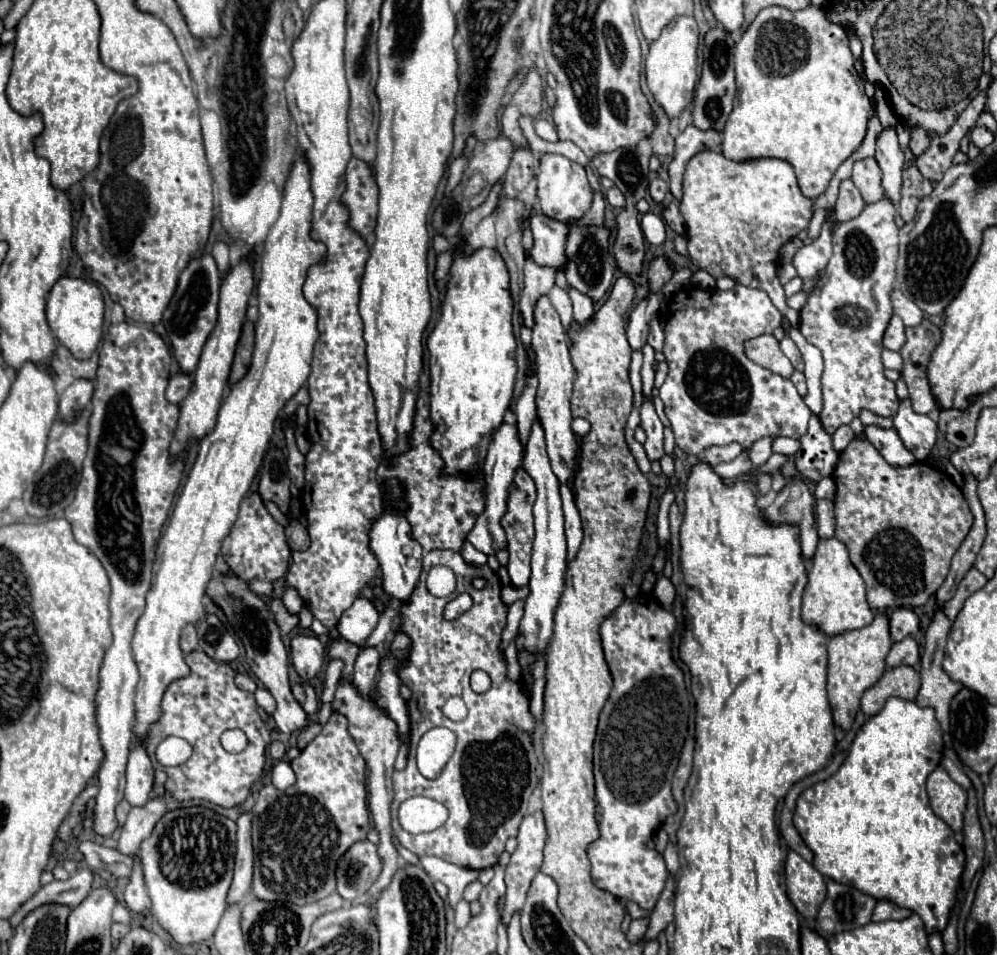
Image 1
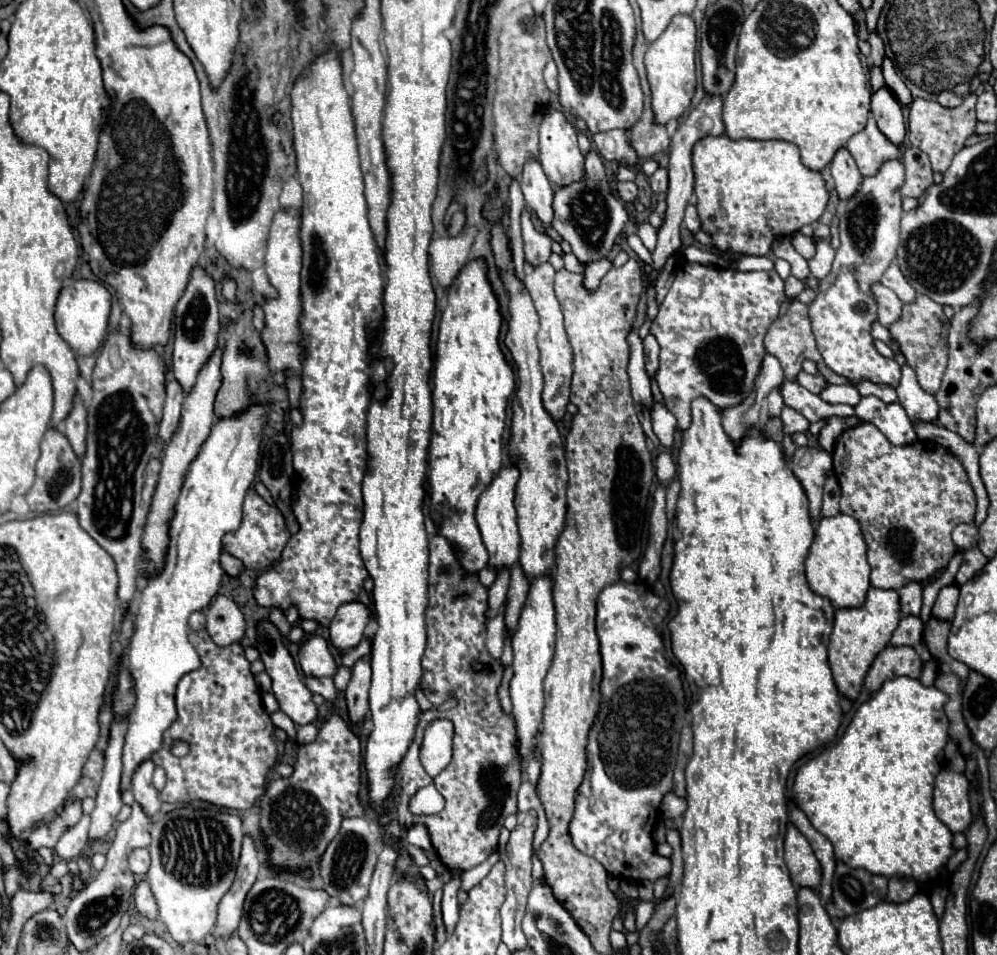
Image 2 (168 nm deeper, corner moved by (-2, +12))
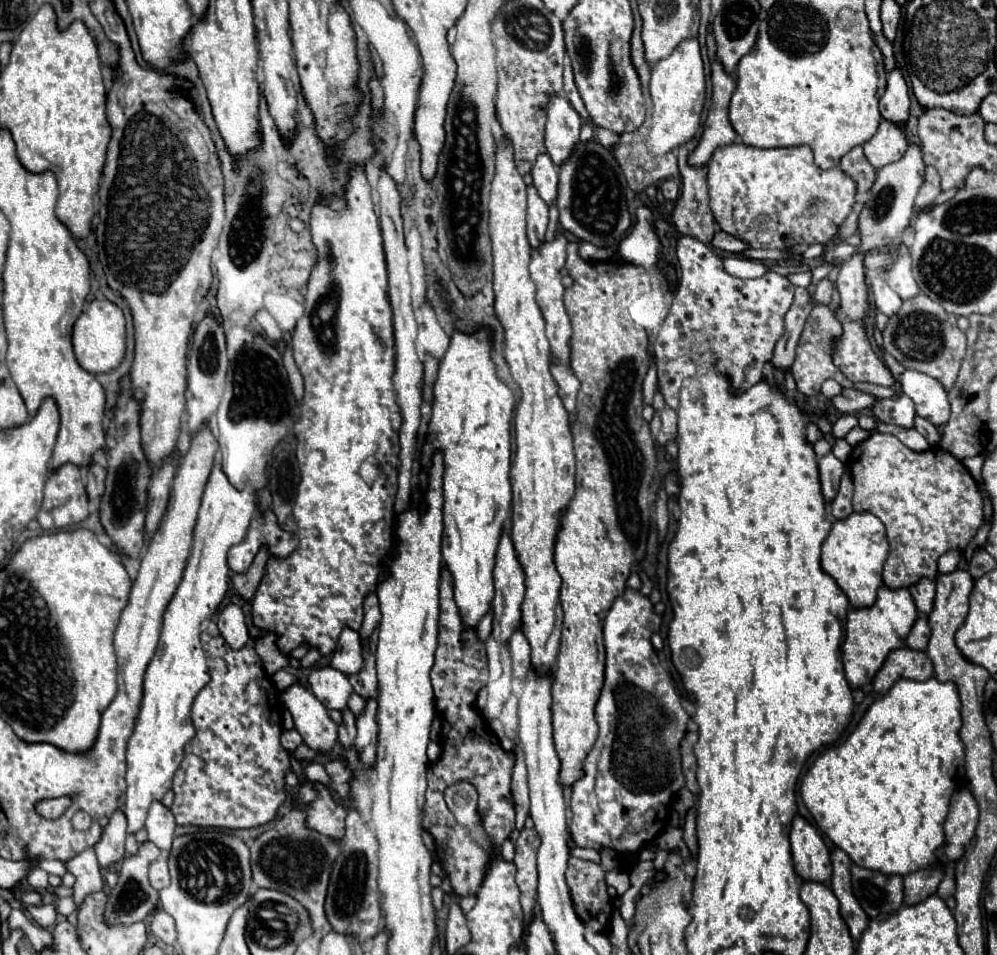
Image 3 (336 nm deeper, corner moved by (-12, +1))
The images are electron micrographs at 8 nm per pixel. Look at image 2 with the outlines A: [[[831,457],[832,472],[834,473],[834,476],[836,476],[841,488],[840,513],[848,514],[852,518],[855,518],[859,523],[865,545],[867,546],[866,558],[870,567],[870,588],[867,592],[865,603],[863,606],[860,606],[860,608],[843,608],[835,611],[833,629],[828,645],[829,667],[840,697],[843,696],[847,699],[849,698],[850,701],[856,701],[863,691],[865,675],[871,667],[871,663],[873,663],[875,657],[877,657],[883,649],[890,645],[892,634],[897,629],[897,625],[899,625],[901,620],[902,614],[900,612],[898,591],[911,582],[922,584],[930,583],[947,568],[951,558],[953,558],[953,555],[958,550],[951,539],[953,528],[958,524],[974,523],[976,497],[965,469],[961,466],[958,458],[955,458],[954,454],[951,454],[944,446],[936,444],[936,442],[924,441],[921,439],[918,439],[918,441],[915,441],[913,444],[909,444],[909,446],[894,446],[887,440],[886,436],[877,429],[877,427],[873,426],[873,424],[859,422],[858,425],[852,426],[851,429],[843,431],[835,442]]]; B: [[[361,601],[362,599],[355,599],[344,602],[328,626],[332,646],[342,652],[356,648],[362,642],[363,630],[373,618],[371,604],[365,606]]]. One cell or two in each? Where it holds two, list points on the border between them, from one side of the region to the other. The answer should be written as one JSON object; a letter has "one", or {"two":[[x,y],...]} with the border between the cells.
{"A":{"two":[[870,587],[895,589],[897,591]]},"B":"one"}

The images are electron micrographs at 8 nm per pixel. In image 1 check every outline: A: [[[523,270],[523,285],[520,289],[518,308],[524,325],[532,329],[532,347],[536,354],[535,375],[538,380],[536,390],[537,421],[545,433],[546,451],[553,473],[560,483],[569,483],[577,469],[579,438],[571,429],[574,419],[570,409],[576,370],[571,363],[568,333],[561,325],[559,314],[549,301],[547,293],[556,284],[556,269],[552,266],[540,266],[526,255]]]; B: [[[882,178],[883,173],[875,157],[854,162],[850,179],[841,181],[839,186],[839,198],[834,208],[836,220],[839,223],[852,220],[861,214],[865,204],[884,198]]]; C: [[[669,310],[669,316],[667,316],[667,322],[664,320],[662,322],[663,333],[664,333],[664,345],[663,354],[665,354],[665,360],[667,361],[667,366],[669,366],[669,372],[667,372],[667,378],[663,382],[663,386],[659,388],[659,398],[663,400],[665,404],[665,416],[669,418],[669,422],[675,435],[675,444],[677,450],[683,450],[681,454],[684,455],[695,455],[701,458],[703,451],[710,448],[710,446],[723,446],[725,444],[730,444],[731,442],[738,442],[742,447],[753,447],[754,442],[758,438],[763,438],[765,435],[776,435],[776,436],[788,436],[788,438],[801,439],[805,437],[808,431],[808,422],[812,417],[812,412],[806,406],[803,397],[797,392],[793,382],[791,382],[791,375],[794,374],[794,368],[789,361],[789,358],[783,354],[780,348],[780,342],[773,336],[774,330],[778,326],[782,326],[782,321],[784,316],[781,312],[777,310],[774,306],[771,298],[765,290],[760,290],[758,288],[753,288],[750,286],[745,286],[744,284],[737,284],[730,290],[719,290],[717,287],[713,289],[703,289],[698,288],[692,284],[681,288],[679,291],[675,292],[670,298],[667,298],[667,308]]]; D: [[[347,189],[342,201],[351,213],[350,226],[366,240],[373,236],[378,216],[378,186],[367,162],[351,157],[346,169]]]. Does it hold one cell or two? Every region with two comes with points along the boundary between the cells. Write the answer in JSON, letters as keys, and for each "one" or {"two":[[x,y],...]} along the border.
{"A":{"two":[[546,295],[542,294],[535,302],[532,312],[532,328]]},"B":{"two":[[849,179],[854,183],[866,203]]},"C":{"two":[[772,335],[765,333],[752,337],[744,344],[744,353],[756,363],[789,379]]},"D":"one"}

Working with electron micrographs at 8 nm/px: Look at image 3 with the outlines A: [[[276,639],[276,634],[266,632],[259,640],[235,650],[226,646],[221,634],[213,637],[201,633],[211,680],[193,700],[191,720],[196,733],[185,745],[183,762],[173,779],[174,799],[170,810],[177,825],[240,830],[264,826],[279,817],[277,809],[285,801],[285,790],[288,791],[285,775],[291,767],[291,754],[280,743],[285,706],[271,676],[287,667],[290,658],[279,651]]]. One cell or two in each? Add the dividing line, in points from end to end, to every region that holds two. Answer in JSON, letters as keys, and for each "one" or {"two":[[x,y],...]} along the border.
{"A":{"two":[[253,642],[254,650],[260,659],[262,667],[270,676]]}}

